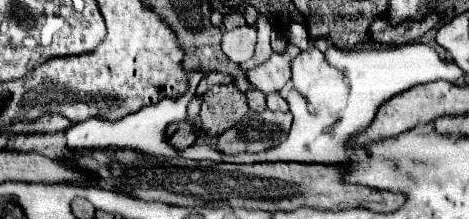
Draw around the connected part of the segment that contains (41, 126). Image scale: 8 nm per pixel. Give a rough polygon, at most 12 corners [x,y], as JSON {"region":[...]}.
{"region":[[60,114],[36,120],[36,132],[62,132],[72,122]]}

